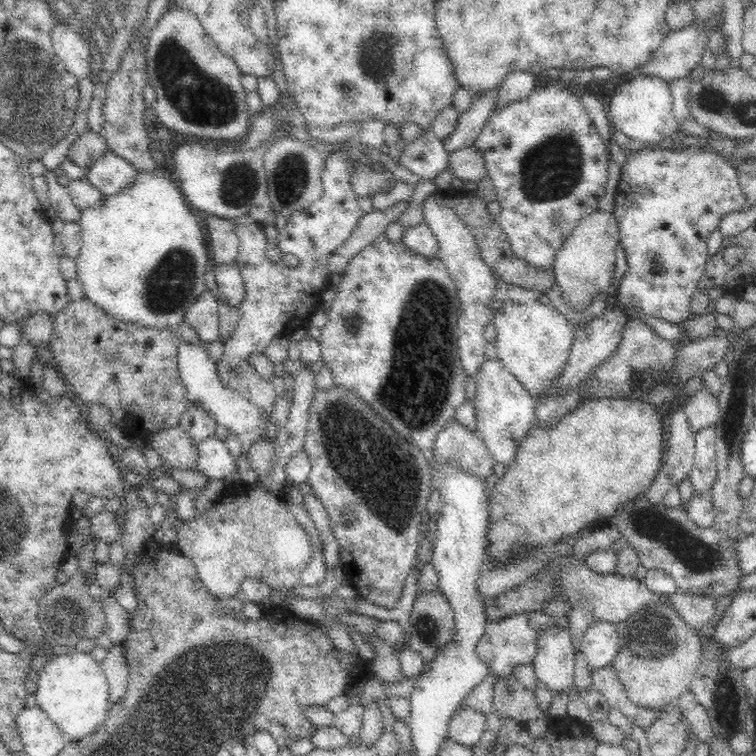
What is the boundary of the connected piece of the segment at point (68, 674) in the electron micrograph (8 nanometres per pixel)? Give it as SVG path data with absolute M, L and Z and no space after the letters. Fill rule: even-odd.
M90 653L55 655L35 678L38 678L39 685L35 692L37 705L60 729L64 742L78 742L104 724L112 704L108 699L109 686L101 665L92 659Z

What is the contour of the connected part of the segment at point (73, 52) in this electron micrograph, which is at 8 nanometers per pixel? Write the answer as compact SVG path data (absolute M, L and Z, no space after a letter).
M56 22L52 32L53 49L65 71L79 83L92 72L90 46L82 37L75 35L68 24Z

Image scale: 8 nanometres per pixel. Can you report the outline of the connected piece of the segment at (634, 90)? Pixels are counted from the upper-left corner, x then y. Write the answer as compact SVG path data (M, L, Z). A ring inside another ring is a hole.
M634 78L632 81L619 83L616 94L610 100L608 111L609 123L615 131L619 130L630 140L641 140L652 146L667 141L678 131L679 122L674 115L674 99L670 83L659 78Z

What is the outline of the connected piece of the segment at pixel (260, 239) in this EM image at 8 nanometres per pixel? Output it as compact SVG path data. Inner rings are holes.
M335 151L326 155L325 170L322 174L323 194L320 200L300 210L295 210L281 223L277 236L278 260L271 260L265 254L267 236L262 226L250 215L237 218L234 232L239 240L237 267L241 274L245 296L241 305L241 316L238 327L232 338L221 345L220 360L216 362L216 371L220 383L234 391L236 395L253 404L259 412L261 433L258 440L274 442L280 428L274 422L274 406L278 398L272 383L265 382L251 364L252 356L266 354L266 349L276 339L285 339L296 330L308 328L310 318L320 310L322 296L332 282L330 258L352 237L354 228L363 216L362 207L352 187L350 170L355 164L346 153ZM284 256L295 256L300 261L298 268L290 268L284 262ZM236 367L239 372L232 375L230 370Z

